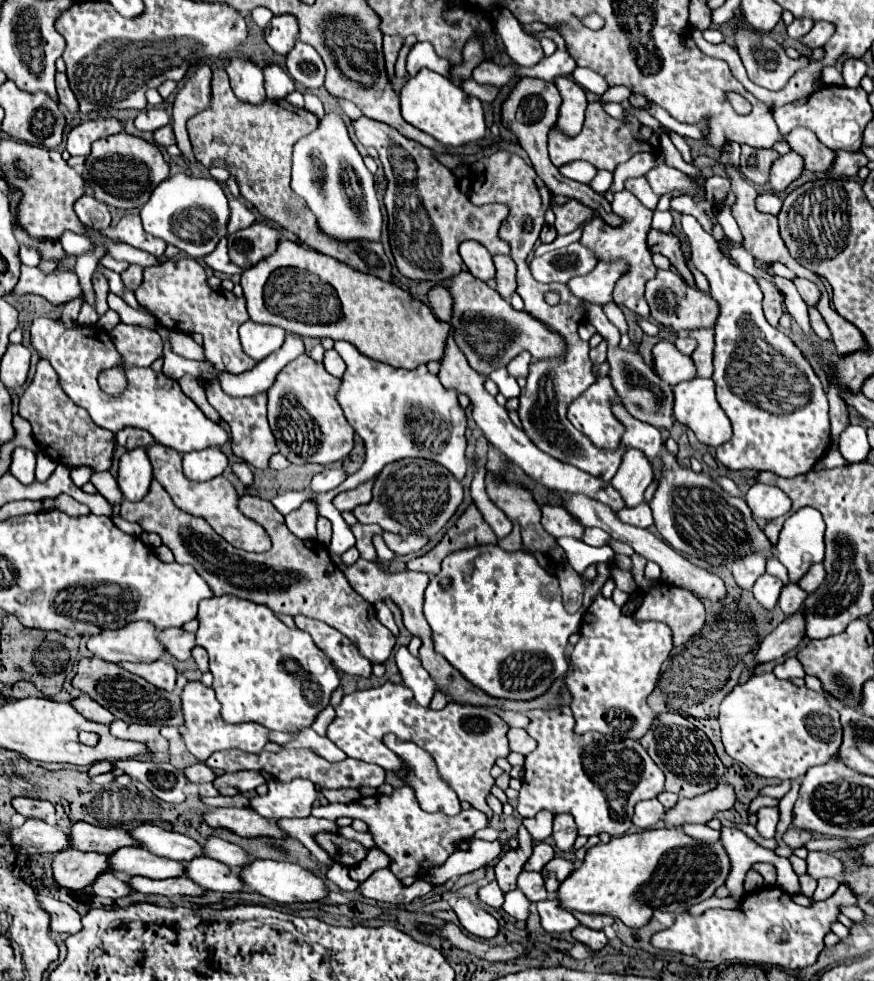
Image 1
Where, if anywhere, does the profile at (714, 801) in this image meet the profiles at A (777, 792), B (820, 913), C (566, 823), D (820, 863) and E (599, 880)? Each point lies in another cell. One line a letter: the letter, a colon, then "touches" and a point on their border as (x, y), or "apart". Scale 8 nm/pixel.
A: apart
B: apart
C: apart
D: apart
E: touches (673, 826)

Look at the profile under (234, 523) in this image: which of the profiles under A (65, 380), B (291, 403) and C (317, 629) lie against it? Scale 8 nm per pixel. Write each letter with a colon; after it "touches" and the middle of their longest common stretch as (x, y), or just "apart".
A: touches (169, 446)
B: apart
C: apart

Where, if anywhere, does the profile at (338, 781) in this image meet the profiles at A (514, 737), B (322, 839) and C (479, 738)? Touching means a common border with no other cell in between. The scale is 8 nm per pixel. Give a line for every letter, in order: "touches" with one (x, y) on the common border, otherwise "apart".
A: apart
B: apart
C: touches (367, 762)

